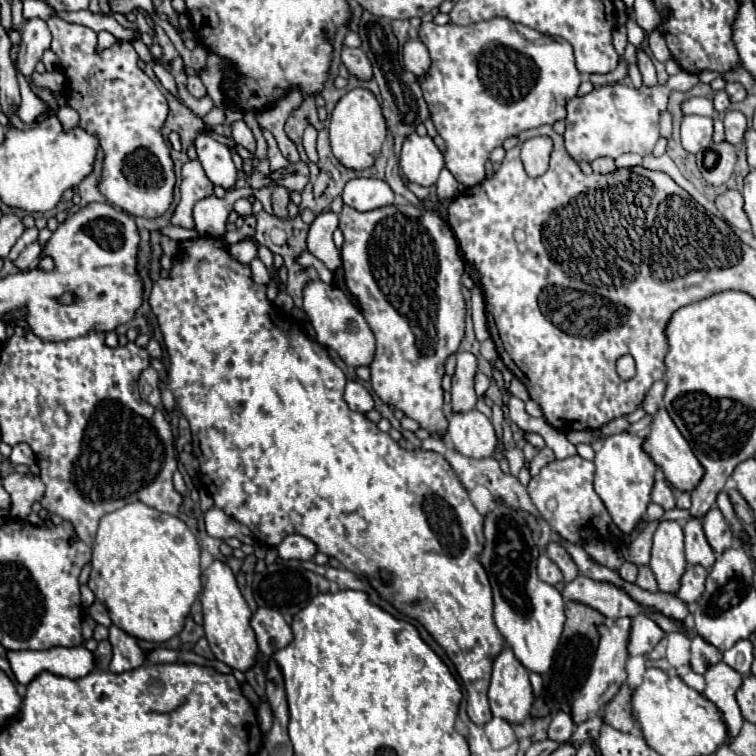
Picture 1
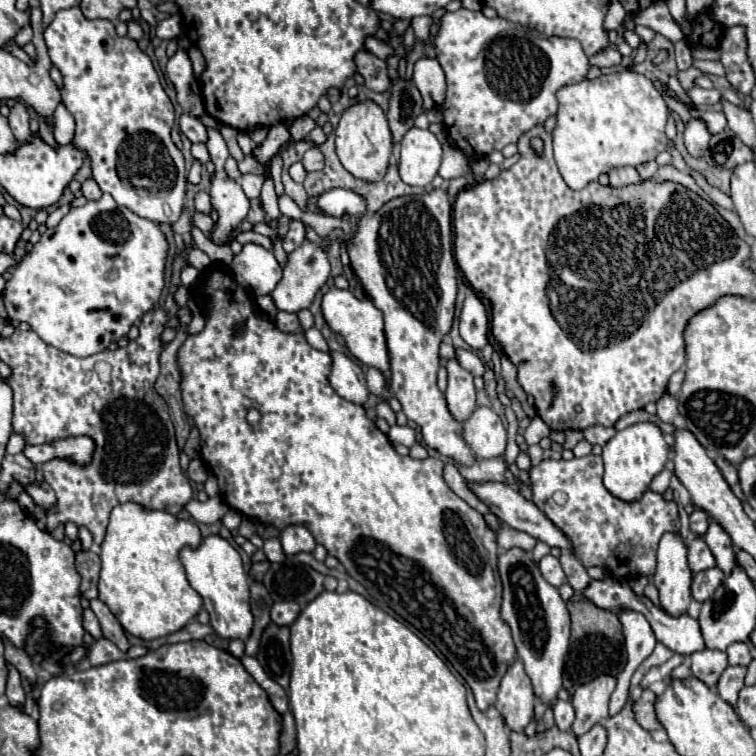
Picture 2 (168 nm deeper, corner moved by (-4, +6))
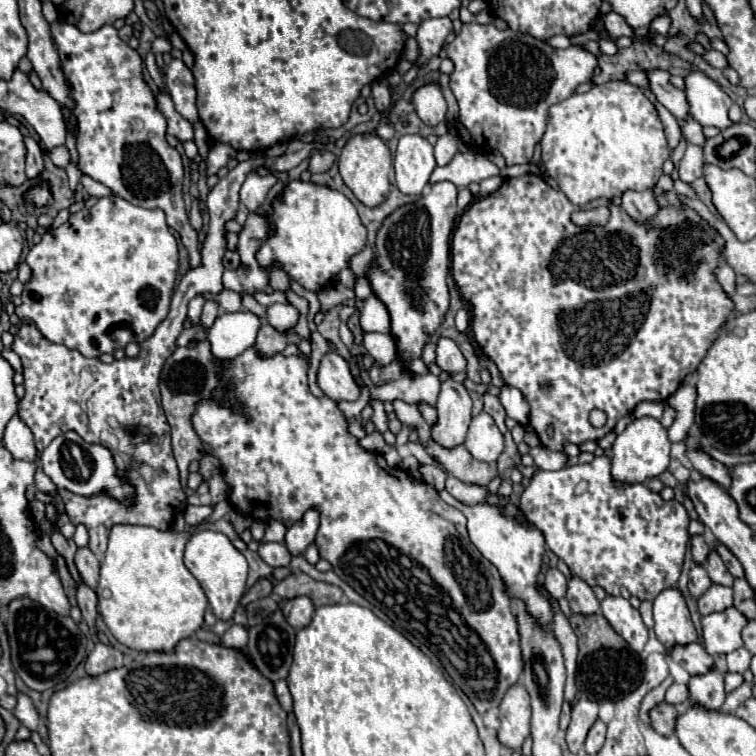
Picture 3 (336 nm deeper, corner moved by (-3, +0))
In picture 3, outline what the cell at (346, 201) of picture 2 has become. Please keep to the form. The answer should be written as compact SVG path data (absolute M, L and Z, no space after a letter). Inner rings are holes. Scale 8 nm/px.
M291 181L291 183L283 189L283 195L281 195L279 199L273 201L273 213L271 213L271 217L273 217L273 221L275 221L275 233L269 235L269 239L267 239L267 241L263 243L263 247L259 249L259 253L257 253L257 261L259 261L259 265L261 265L261 267L271 267L273 261L279 261L279 263L283 265L283 269L287 271L287 275L293 277L301 287L305 287L305 289L309 289L309 291L319 291L319 289L323 289L323 287L333 285L333 283L335 283L335 275L337 275L343 267L349 267L349 257L355 255L357 251L361 251L363 245L365 245L365 239L367 239L367 229L361 225L355 205L353 205L353 203L351 203L343 193L337 193L337 191L329 189L329 187L321 187L321 185L315 185L315 183Z

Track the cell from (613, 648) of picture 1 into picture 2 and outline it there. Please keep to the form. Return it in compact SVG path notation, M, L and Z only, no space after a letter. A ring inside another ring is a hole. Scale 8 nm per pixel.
M596 677L588 685L580 685L572 695L572 705L576 719L572 723L572 733L576 737L590 731L596 723L608 717L608 701L616 689L614 677Z

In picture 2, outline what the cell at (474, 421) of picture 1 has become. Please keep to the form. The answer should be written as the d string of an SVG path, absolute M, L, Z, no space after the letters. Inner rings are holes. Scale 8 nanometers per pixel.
M476 407L472 417L468 421L464 421L464 435L466 441L472 449L472 453L478 459L492 459L492 457L500 457L506 449L506 427L502 423L502 419L490 409L490 407Z

